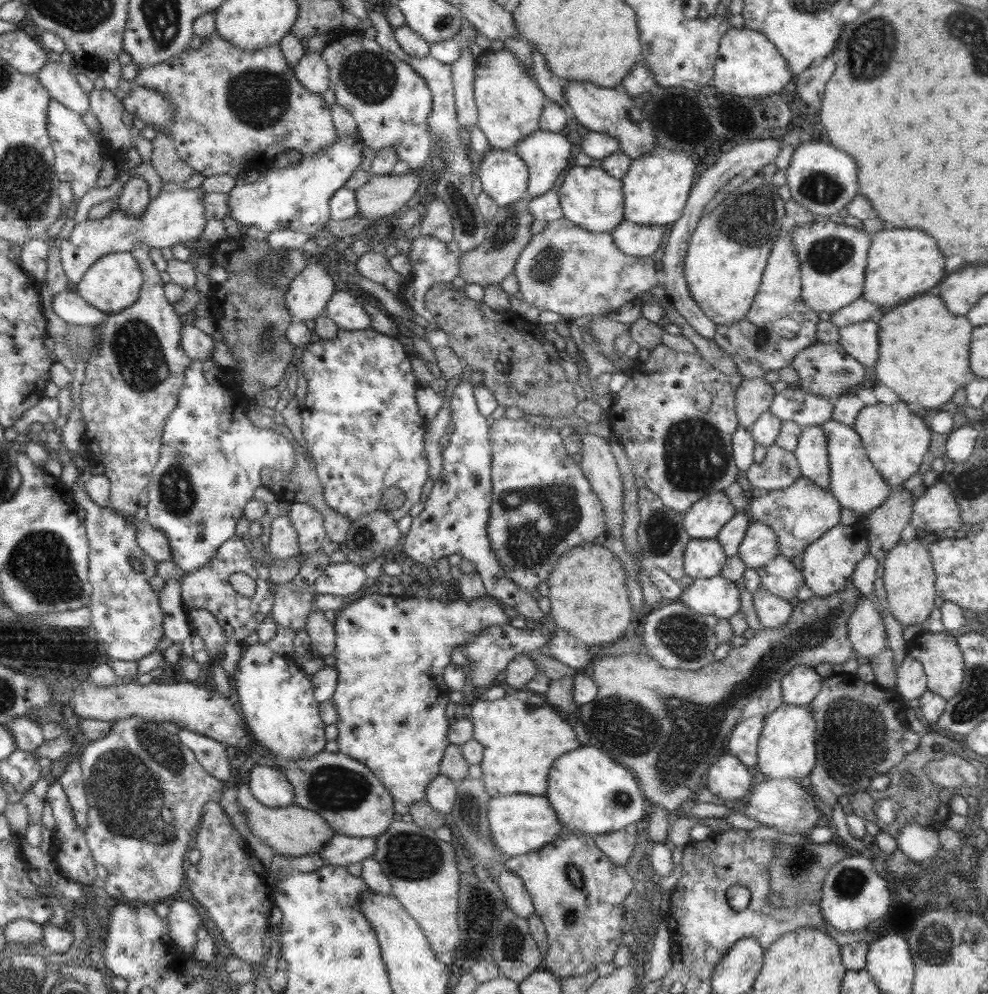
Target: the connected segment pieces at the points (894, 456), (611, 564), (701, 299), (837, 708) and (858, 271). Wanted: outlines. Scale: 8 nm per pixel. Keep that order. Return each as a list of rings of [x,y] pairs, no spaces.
[[[878,401],[874,405],[865,405],[858,412],[852,427],[860,435],[866,455],[892,488],[906,482],[920,470],[924,454],[932,442],[932,430],[904,401],[894,404]]]
[[[582,544],[563,553],[546,581],[550,588],[550,611],[556,628],[568,631],[586,646],[606,646],[623,637],[633,620],[633,607],[627,586],[627,573],[621,560],[608,548],[597,544]]]
[[[758,173],[696,224],[684,258],[684,275],[692,297],[717,325],[744,320],[752,306],[770,251],[788,221],[778,189]]]
[[[834,673],[831,677],[823,677],[822,686],[820,692],[816,694],[814,700],[808,705],[809,710],[812,712],[814,719],[816,720],[816,764],[812,769],[812,772],[807,776],[805,783],[807,788],[816,795],[816,800],[820,799],[824,804],[832,805],[838,799],[839,795],[847,794],[851,795],[860,791],[864,791],[869,788],[871,780],[877,774],[887,774],[889,768],[898,766],[902,759],[904,759],[905,751],[902,749],[900,740],[904,736],[904,732],[909,729],[909,724],[906,718],[907,705],[905,704],[905,698],[898,694],[898,691],[892,689],[886,689],[878,686],[874,682],[864,682],[859,679],[854,673]]]
[[[810,222],[797,226],[791,233],[800,261],[802,300],[812,311],[833,313],[862,297],[871,236],[858,228],[836,223]]]

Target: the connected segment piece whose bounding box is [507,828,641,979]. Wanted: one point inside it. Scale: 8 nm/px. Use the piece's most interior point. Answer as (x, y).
(576, 890)

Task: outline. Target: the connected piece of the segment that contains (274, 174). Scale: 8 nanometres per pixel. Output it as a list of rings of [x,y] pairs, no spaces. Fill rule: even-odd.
[[[343,134],[343,136],[337,136],[333,144],[320,149],[315,156],[300,158],[296,166],[291,168],[267,167],[255,182],[236,185],[228,192],[228,216],[249,228],[256,225],[265,233],[288,229],[314,236],[330,219],[330,198],[334,196],[336,190],[345,186],[353,173],[360,169],[362,158],[364,158],[362,156],[364,147],[363,141],[357,134]]]

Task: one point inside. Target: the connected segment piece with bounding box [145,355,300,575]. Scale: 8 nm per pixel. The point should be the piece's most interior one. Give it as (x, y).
(211, 454)

